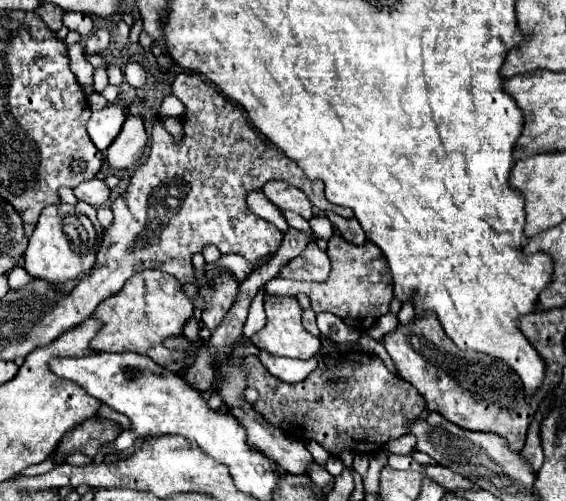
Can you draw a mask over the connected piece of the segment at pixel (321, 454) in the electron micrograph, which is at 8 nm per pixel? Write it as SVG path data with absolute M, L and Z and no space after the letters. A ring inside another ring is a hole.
M314 440L308 441L306 446L314 459L317 459L319 465L324 465L330 454Z

